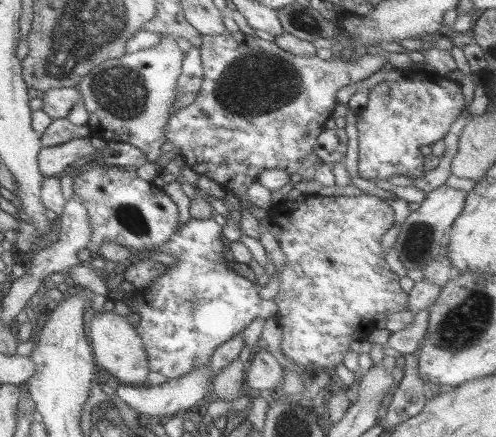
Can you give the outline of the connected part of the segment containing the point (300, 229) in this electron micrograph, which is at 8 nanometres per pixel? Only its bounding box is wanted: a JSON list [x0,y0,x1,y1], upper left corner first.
[267,193,407,374]

